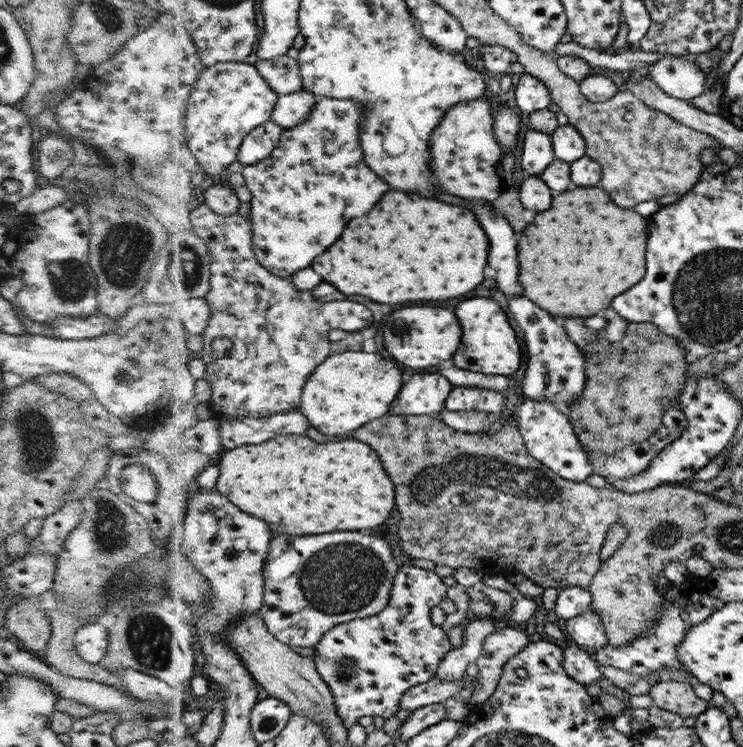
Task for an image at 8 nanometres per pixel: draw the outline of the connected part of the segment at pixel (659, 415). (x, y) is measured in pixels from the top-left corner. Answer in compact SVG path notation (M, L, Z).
M630 323L626 329L625 337L622 340L611 343L611 352L609 354L600 354L595 352L593 356L586 358L587 367L587 386L583 392L579 395L579 399L573 402L568 408L565 409L569 416L570 424L573 426L574 432L577 434L578 440L587 450L591 452L601 452L602 455L614 455L619 450L638 444L639 442L646 441L654 434L659 426L663 424L664 413L668 408L672 407L672 404L679 400L679 396L683 393L683 388L686 385L688 379L688 367L689 362L687 358L687 350L679 342L679 339L672 335L664 334L658 327L651 323Z

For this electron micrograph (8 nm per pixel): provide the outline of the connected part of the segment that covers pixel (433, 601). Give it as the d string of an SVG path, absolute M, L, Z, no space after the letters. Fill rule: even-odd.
M404 565L394 585L391 605L383 613L338 625L315 648L314 659L319 672L330 684L336 696L339 714L348 729L358 725L362 717L382 716L387 719L396 716L397 712L402 711L402 701L408 690L431 681L439 674L439 667L448 653L452 652L453 645L452 638L448 637L448 630L432 622L432 607L438 606L446 596L447 587L437 573L415 565Z

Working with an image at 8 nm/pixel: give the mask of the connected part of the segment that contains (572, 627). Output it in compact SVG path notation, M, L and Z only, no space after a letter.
M591 609L578 617L569 618L564 628L572 640L585 649L597 649L609 642L600 615Z

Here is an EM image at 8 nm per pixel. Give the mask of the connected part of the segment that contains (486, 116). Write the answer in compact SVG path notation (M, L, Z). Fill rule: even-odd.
M482 96L459 102L447 110L440 126L434 130L431 139L431 173L436 178L436 187L440 192L466 201L496 201L502 192L508 190L502 188L502 180L496 178L502 147L495 137L495 118L488 101Z

